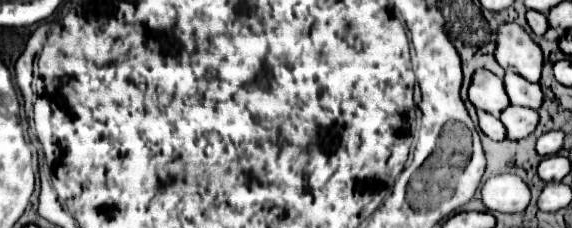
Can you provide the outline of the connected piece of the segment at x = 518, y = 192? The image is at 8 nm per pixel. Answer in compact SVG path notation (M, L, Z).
M499 174L483 184L481 200L491 212L523 212L531 200L531 192L519 176Z

